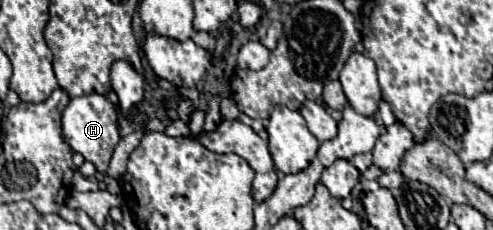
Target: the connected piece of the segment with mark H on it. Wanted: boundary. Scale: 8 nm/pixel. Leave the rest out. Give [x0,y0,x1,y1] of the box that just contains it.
[62,94,120,174]

